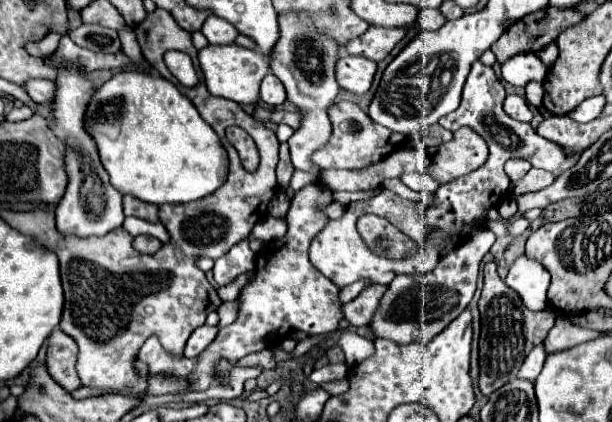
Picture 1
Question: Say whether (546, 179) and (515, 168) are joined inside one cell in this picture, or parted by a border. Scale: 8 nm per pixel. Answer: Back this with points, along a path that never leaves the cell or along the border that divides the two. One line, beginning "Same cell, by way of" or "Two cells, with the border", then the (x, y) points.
Two cells, with the border (512, 182), (520, 181), (524, 176), (526, 176), (526, 174), (532, 168)

